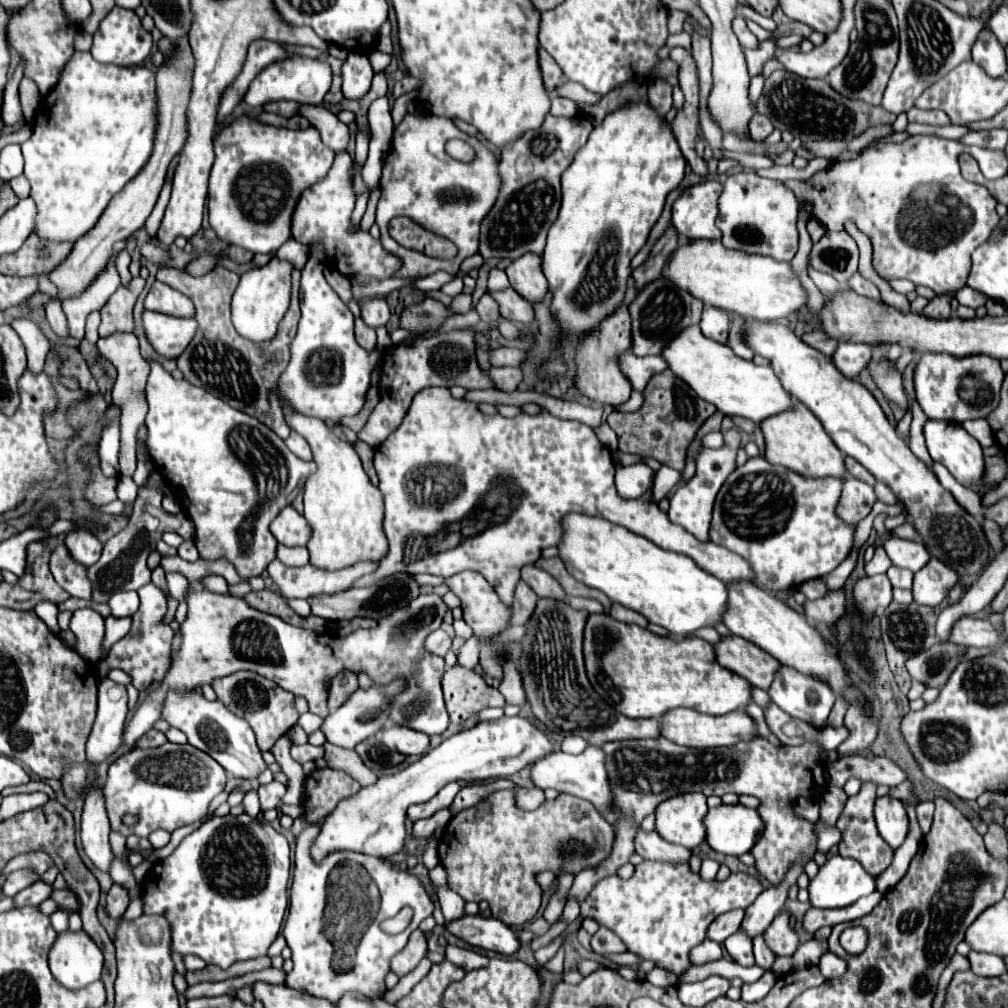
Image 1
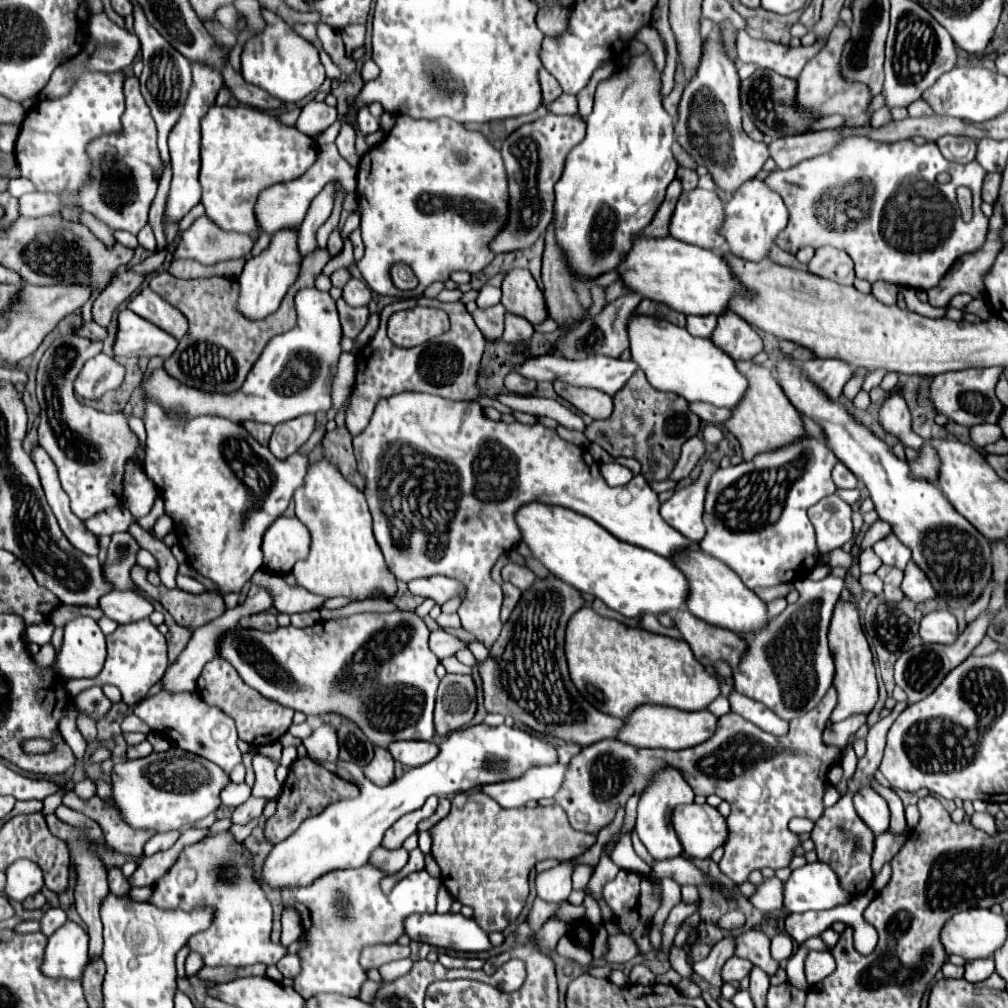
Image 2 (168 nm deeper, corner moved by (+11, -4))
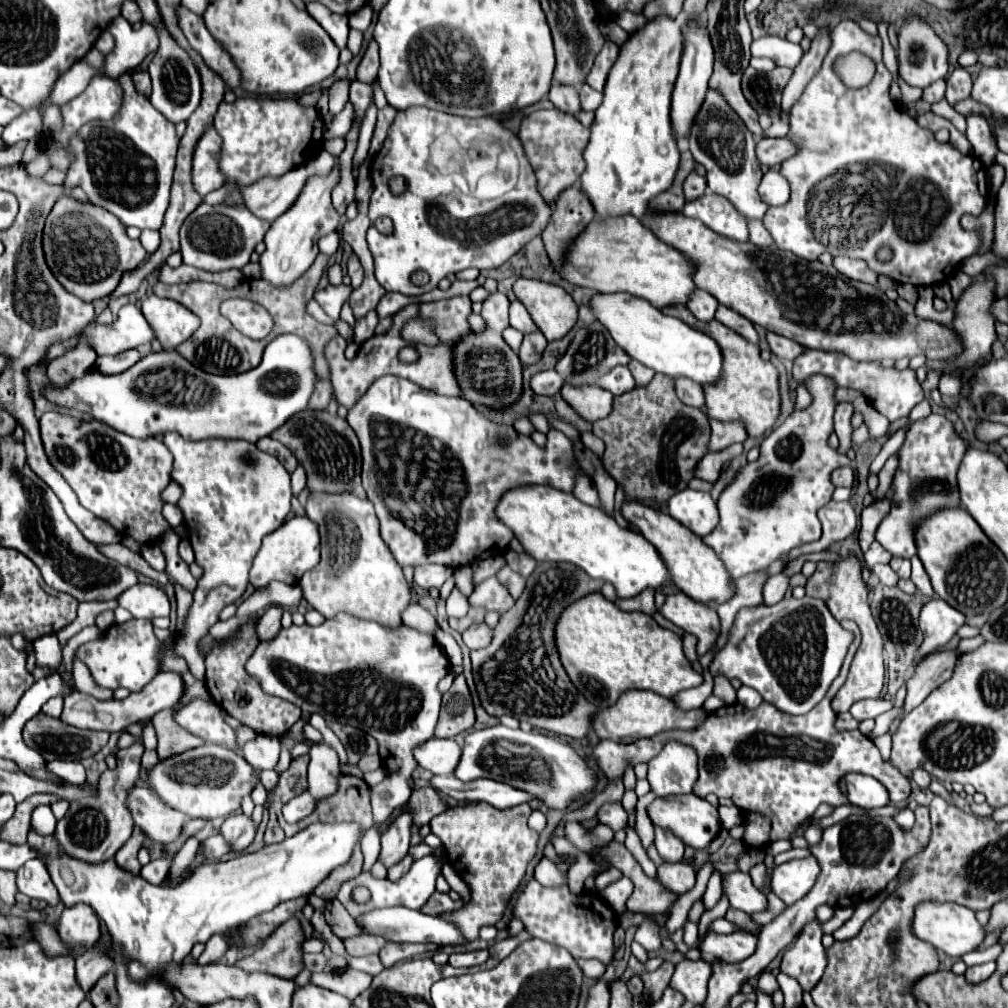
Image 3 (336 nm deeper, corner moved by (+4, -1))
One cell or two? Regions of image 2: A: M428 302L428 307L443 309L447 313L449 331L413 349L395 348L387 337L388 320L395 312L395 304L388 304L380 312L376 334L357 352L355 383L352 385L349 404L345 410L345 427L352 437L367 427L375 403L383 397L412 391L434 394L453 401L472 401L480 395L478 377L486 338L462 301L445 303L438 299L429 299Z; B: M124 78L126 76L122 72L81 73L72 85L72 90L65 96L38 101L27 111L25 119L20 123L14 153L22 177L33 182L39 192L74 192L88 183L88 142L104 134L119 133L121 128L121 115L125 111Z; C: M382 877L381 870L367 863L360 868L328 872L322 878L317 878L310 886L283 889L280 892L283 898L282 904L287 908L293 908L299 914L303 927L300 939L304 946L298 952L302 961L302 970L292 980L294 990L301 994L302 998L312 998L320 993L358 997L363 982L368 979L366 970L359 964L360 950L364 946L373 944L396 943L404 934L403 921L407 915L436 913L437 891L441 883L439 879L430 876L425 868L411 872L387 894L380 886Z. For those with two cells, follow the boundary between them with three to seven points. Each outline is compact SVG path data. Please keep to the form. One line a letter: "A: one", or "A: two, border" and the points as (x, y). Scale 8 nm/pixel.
A: one
B: one
C: one

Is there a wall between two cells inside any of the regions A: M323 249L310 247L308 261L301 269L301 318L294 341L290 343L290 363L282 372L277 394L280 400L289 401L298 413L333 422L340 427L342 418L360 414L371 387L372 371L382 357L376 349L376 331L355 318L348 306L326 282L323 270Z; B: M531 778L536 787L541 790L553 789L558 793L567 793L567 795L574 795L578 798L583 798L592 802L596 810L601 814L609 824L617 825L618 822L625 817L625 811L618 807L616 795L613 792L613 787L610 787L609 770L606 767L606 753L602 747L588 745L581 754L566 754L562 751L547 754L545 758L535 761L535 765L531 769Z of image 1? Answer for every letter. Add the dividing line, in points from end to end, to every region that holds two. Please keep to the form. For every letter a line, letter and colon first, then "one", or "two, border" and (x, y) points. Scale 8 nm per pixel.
A: two, border (355, 318), (354, 339), (367, 350), (375, 349)
B: one

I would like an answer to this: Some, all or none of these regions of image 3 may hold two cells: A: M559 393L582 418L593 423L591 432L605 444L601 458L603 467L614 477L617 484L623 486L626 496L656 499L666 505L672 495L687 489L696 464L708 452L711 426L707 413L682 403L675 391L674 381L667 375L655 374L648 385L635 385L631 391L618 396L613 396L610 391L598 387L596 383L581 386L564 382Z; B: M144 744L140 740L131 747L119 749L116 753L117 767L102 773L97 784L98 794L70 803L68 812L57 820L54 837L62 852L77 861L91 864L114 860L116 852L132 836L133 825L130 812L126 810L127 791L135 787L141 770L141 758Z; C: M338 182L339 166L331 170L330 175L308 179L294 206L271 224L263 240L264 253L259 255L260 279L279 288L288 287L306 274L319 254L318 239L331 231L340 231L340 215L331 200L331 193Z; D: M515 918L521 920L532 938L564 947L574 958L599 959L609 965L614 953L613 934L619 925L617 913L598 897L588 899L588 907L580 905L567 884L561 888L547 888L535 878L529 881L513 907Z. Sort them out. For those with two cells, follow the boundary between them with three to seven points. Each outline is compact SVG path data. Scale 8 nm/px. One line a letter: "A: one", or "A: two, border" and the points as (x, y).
A: two, border (614, 396), (611, 411), (603, 418), (592, 422)
B: one
C: one
D: one

